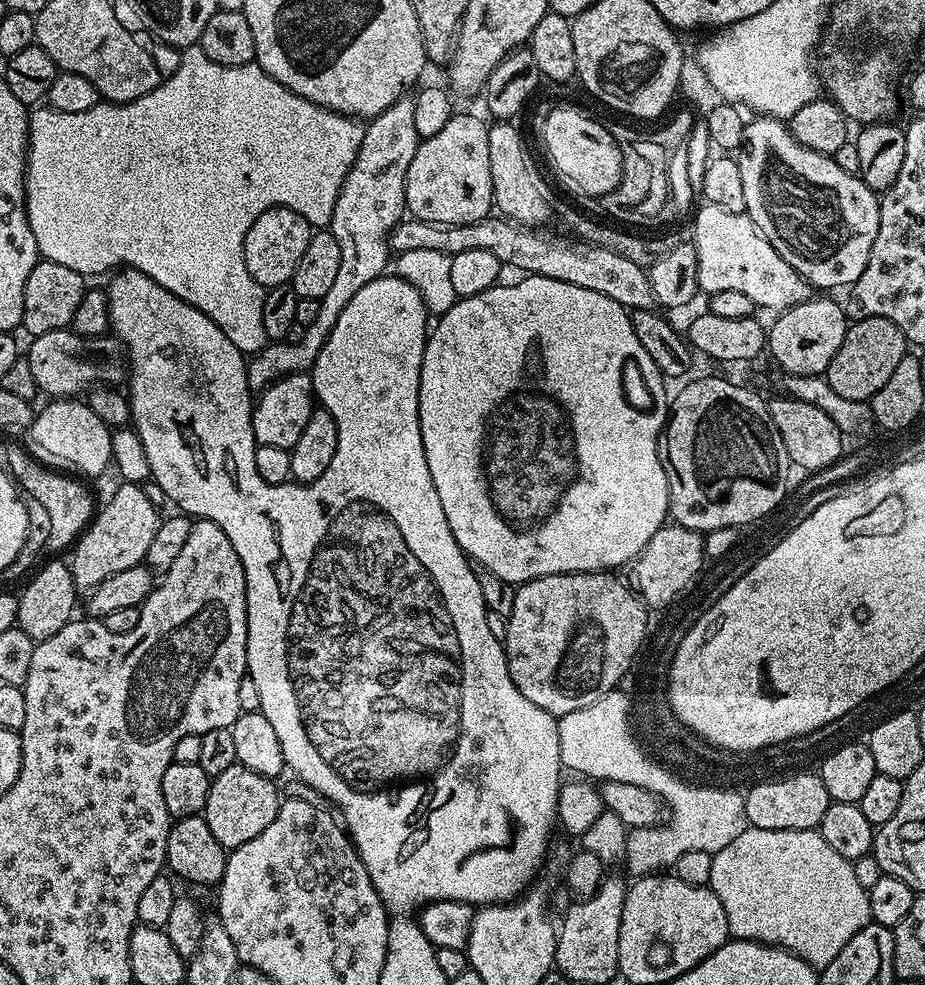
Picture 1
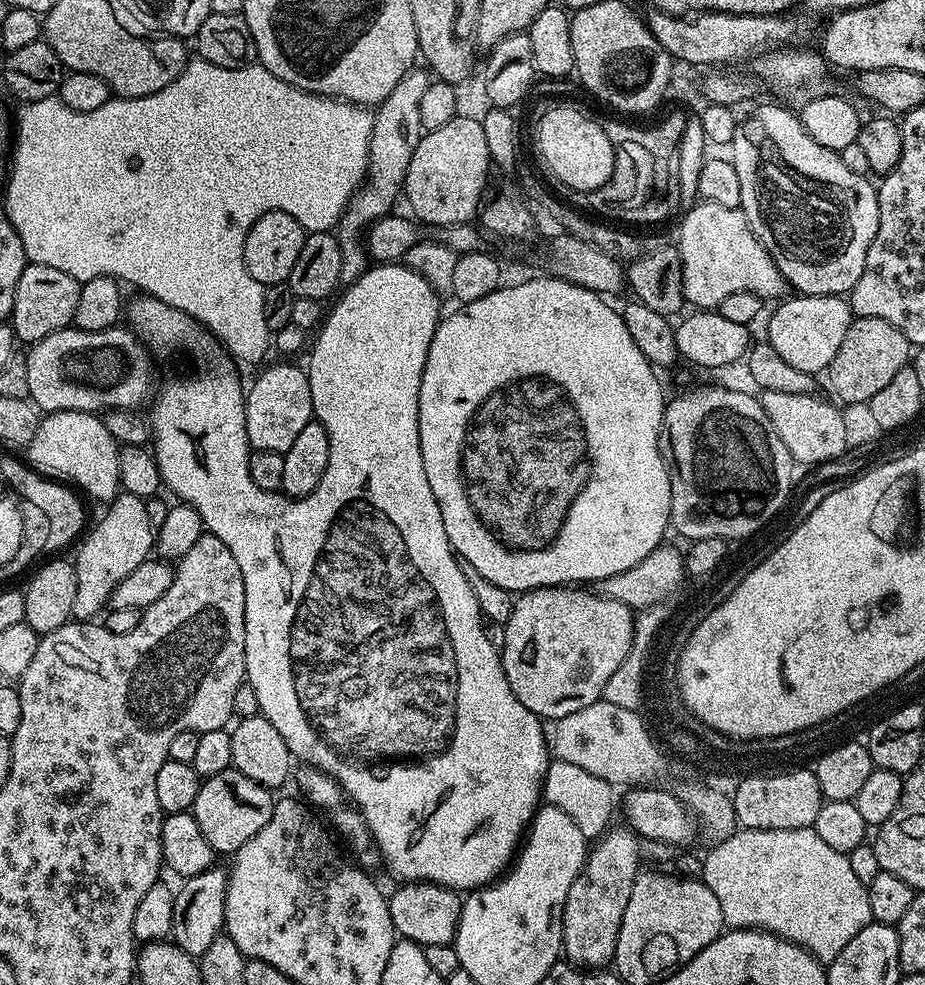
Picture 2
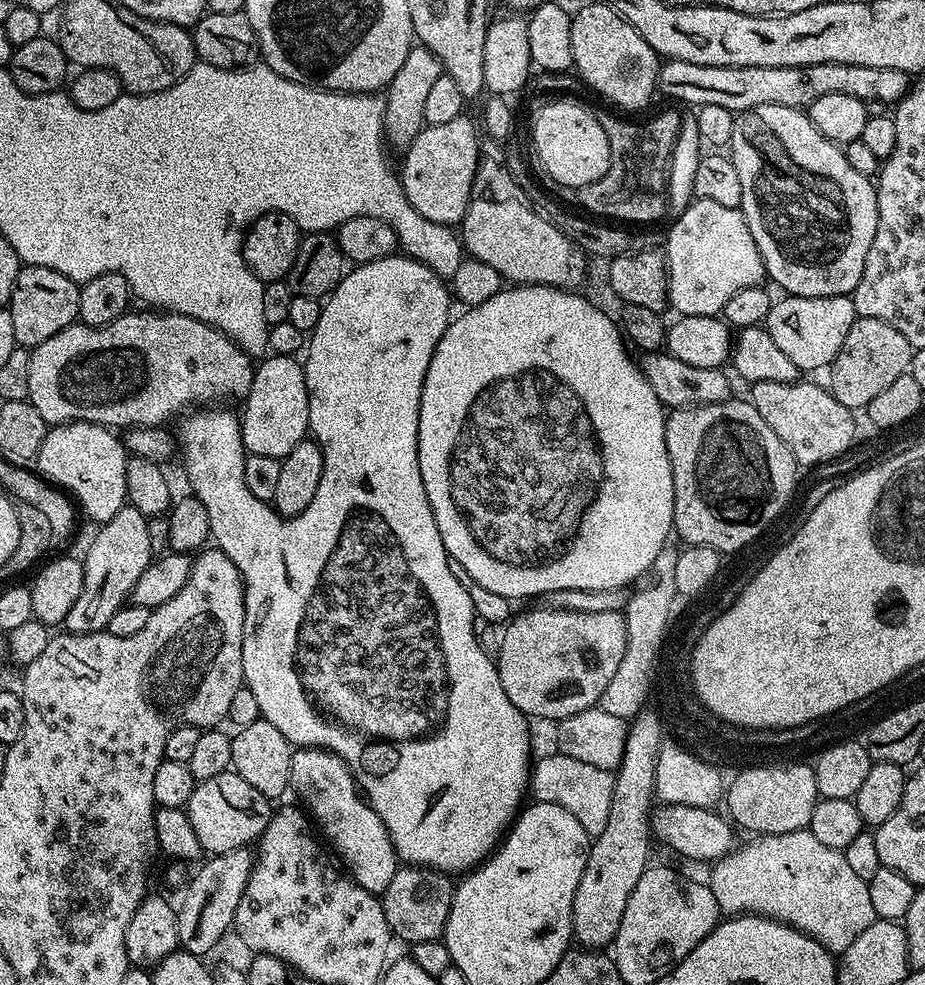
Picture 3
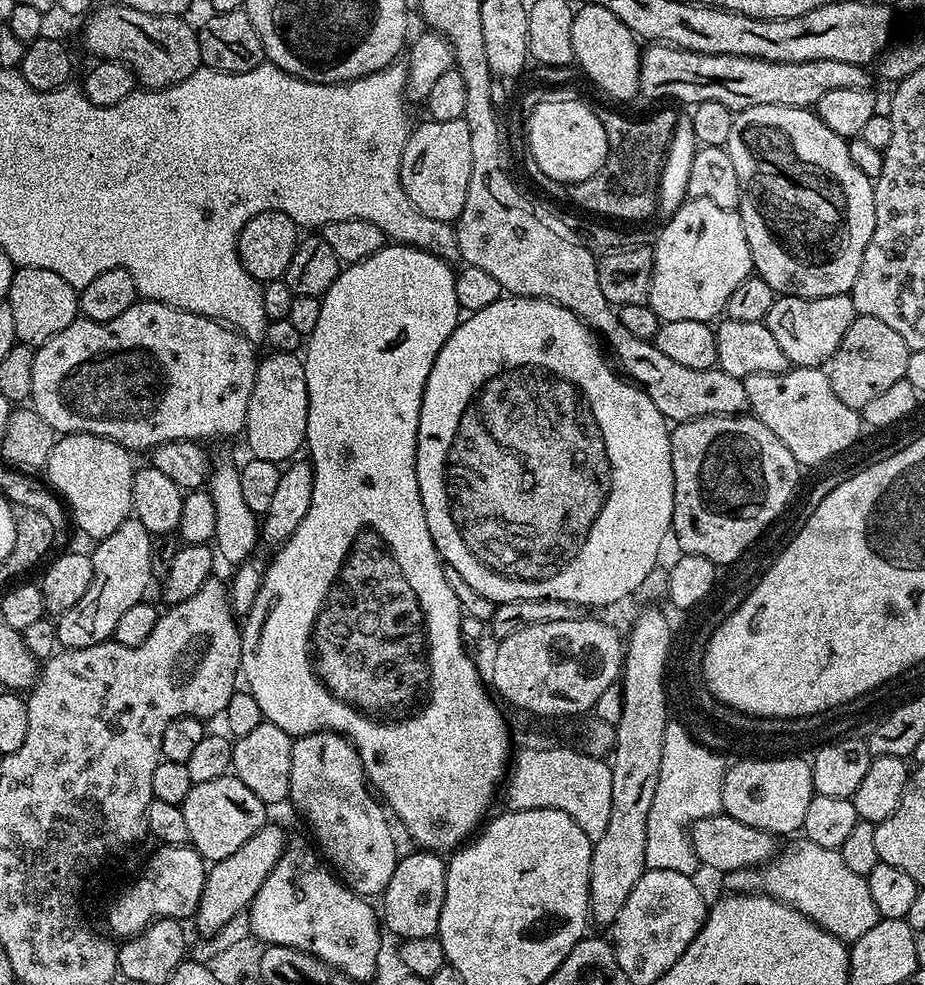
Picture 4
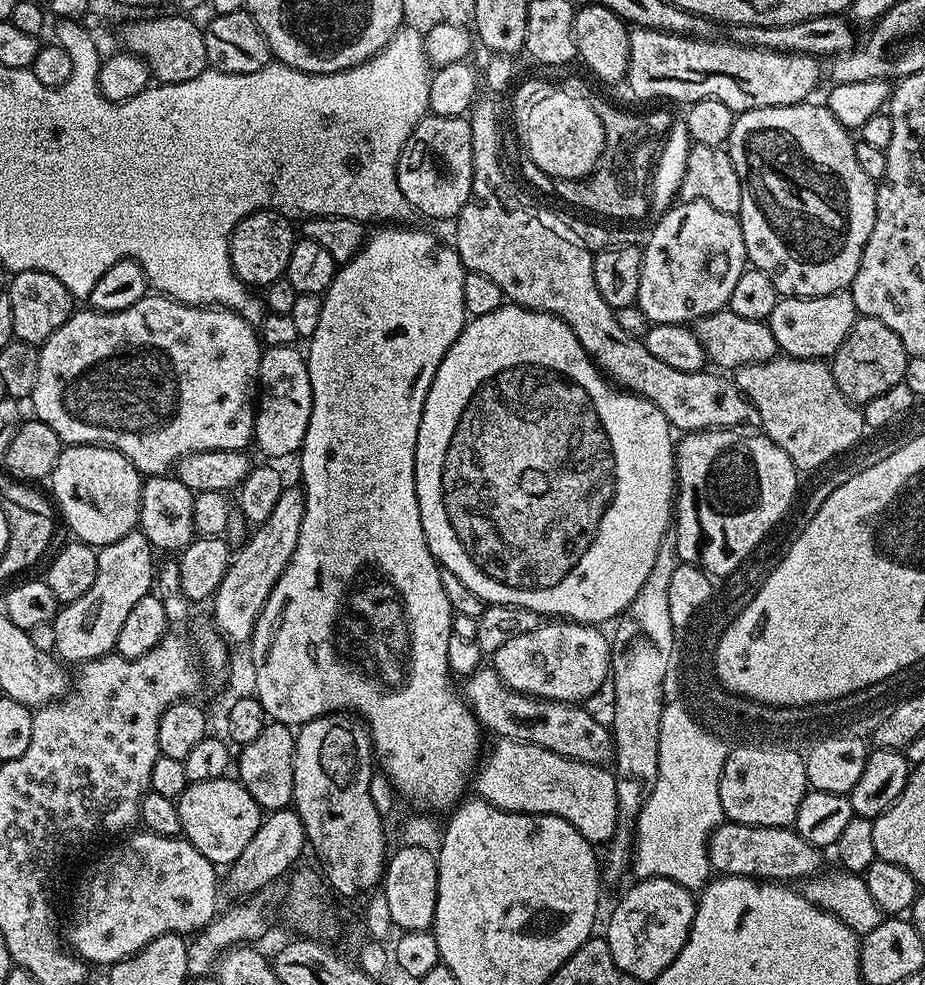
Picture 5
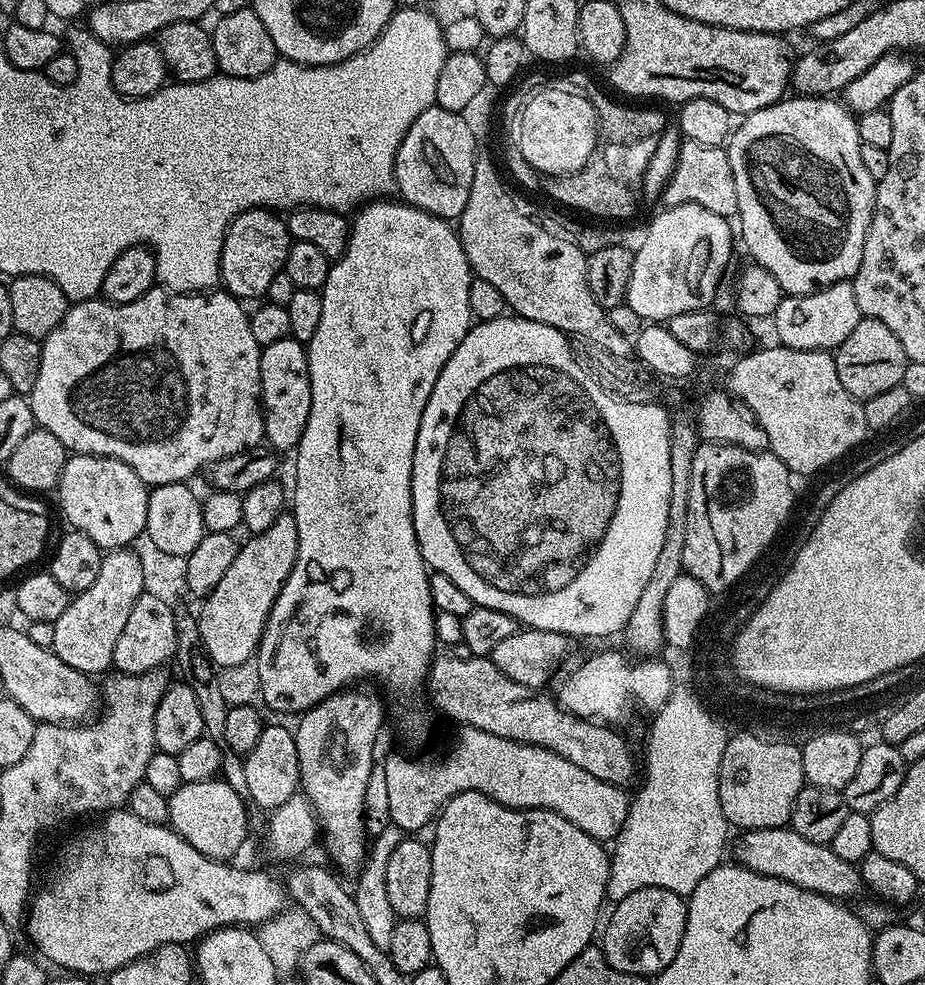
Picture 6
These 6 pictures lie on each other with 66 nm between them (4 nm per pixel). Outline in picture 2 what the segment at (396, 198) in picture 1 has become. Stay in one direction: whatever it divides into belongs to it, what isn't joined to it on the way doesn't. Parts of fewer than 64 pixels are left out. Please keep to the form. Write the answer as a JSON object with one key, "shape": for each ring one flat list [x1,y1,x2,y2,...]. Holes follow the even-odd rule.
{"shape":[[427,71,407,72,402,78,402,82,398,82,398,86,394,86,394,90,390,90,390,94,375,109,372,118,372,133,370,134,366,183,348,203,344,217,338,225,338,239,344,259,340,275,341,285,353,284,369,267,368,253,361,240,362,233,375,220,389,215,395,209,392,207,396,204,396,196,398,200,404,187,410,158,414,158,414,150,425,131,422,126,422,117,418,111,418,102,422,102,422,94,426,91,428,83,430,83,430,76]]}

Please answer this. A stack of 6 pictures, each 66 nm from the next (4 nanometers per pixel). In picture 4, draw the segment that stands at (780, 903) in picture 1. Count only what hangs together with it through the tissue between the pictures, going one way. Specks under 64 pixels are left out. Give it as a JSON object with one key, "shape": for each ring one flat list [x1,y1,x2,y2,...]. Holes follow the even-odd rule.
{"shape":[[806,838,796,839,788,842,793,844,788,844,785,848,783,845,782,851,763,865,762,871,743,868,727,873,726,880,732,887,729,889,736,894,752,894,763,889,767,895,781,904,789,904,819,928,825,928,840,940,851,942,862,938,870,926,881,920,878,906,874,906,874,898,870,898,867,879,854,874,854,870,849,870,837,849,818,846]]}

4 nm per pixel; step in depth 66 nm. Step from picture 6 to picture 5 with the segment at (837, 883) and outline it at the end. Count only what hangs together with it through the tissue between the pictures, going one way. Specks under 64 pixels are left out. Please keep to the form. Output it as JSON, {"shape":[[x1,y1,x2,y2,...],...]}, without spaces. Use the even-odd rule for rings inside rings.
{"shape":[[725,822,719,824,708,840,708,861,717,873,725,876,751,876,769,882,796,882,821,871,821,849,807,844,791,827,771,828]]}

